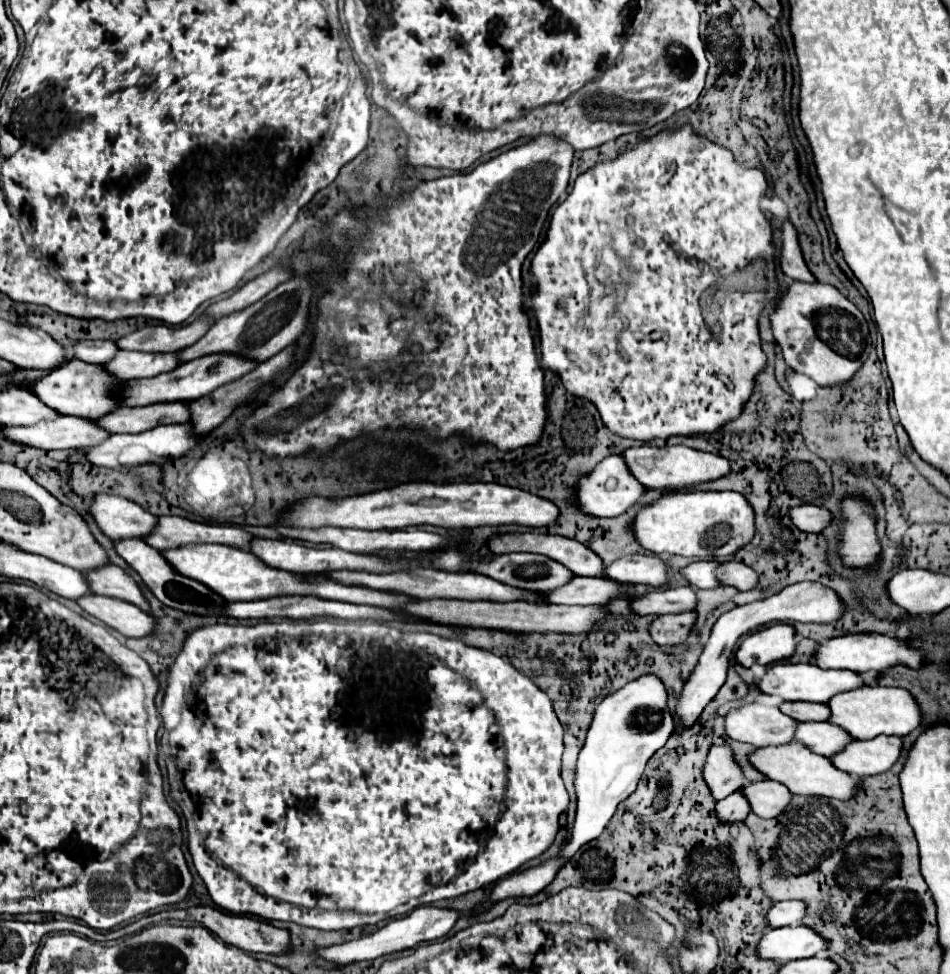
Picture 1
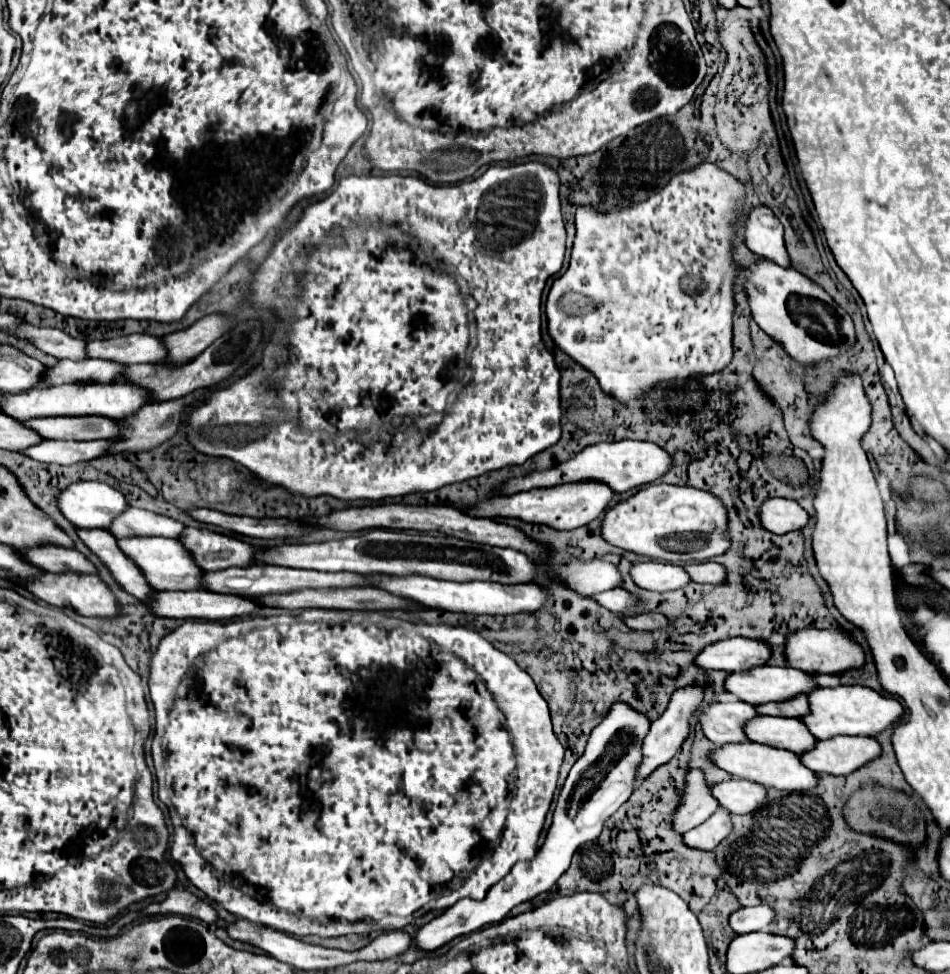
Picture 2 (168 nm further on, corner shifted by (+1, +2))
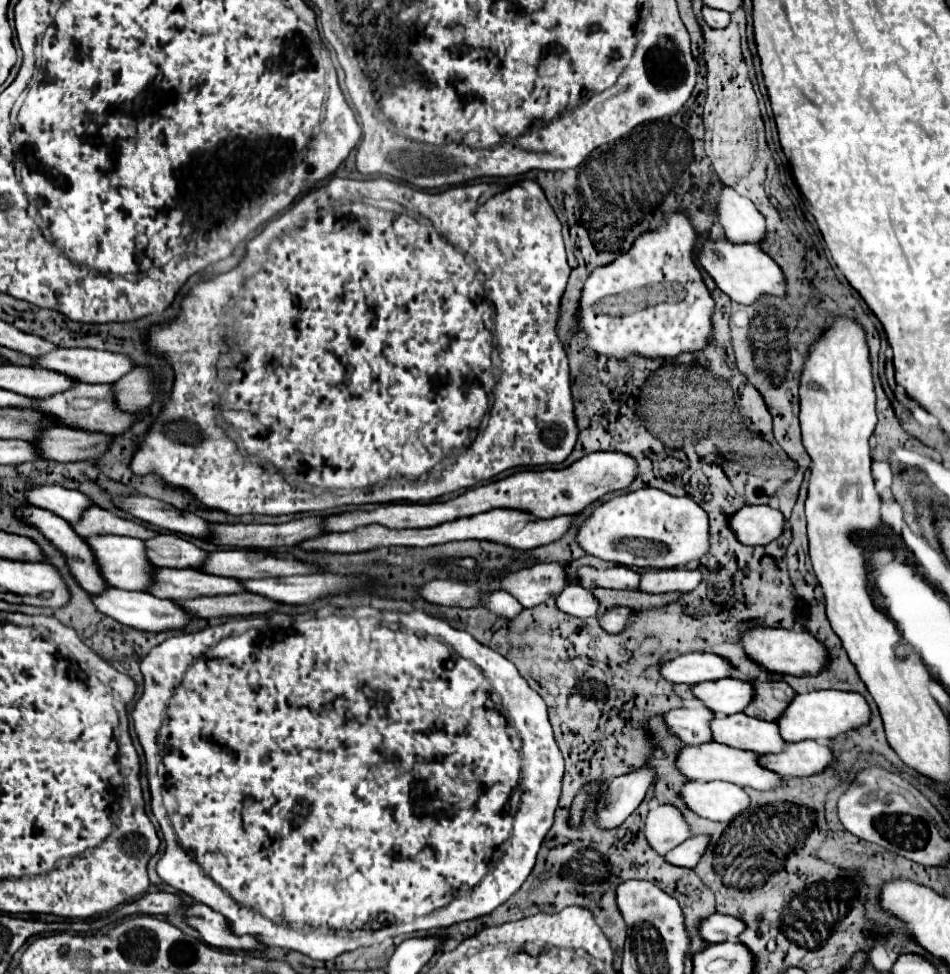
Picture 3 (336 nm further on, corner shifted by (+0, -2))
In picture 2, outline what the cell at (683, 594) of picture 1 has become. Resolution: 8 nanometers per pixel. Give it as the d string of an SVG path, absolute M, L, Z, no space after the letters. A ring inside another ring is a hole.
M611 588L611 590L599 592L599 594L593 594L593 596L585 596L585 598L593 598L599 606L603 606L603 608L615 612L615 614L623 614L627 606L639 604L639 600L623 588Z

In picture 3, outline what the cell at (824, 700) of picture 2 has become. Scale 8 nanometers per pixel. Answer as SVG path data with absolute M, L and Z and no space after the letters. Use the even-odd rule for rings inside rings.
M816 690L816 692L798 694L784 712L784 716L778 718L778 724L780 724L780 734L786 742L800 742L800 740L824 742L866 726L870 718L872 710L862 694L842 692L842 690Z

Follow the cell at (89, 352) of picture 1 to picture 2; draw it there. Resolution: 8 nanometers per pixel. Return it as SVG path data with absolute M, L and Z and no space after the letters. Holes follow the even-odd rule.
M21 324L15 332L17 338L31 342L35 348L39 348L41 352L55 356L55 358L71 358L71 360L83 360L87 358L83 354L85 342L71 338L69 334L65 334L63 330L57 328L37 328L31 324Z

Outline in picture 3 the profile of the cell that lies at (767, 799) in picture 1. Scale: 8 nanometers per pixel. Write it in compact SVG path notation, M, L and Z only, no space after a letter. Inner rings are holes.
M688 782L680 794L698 816L710 820L730 822L748 808L744 788L728 782Z

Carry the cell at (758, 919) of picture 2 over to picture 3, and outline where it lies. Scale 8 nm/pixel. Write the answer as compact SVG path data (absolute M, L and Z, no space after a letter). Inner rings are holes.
M714 914L708 916L704 920L704 924L700 926L700 932L704 936L704 940L708 940L710 944L716 942L734 942L738 940L740 932L744 932L746 924L744 920L736 920L734 916L726 916L726 914Z

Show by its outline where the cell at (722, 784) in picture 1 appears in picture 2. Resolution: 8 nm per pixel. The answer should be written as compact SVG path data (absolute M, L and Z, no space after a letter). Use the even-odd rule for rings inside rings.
M691 770L685 776L685 790L681 794L677 810L671 814L671 826L677 834L685 834L691 828L703 824L717 810L711 800L711 786L705 784L701 770Z

